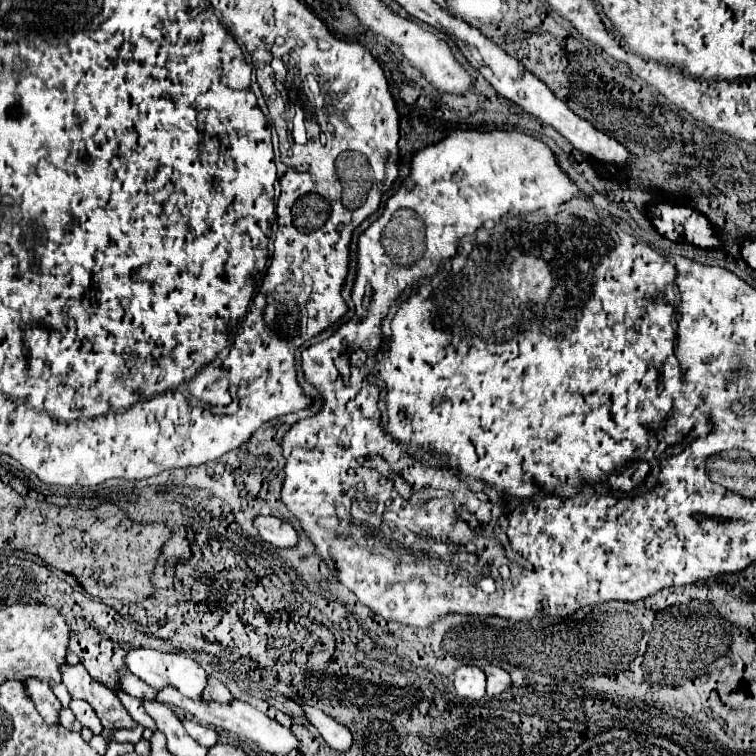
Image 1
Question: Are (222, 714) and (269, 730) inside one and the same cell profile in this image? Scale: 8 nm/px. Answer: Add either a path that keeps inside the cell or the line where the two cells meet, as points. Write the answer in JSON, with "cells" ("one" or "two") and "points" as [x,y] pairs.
{"cells":"one","points":[[246,724]]}

